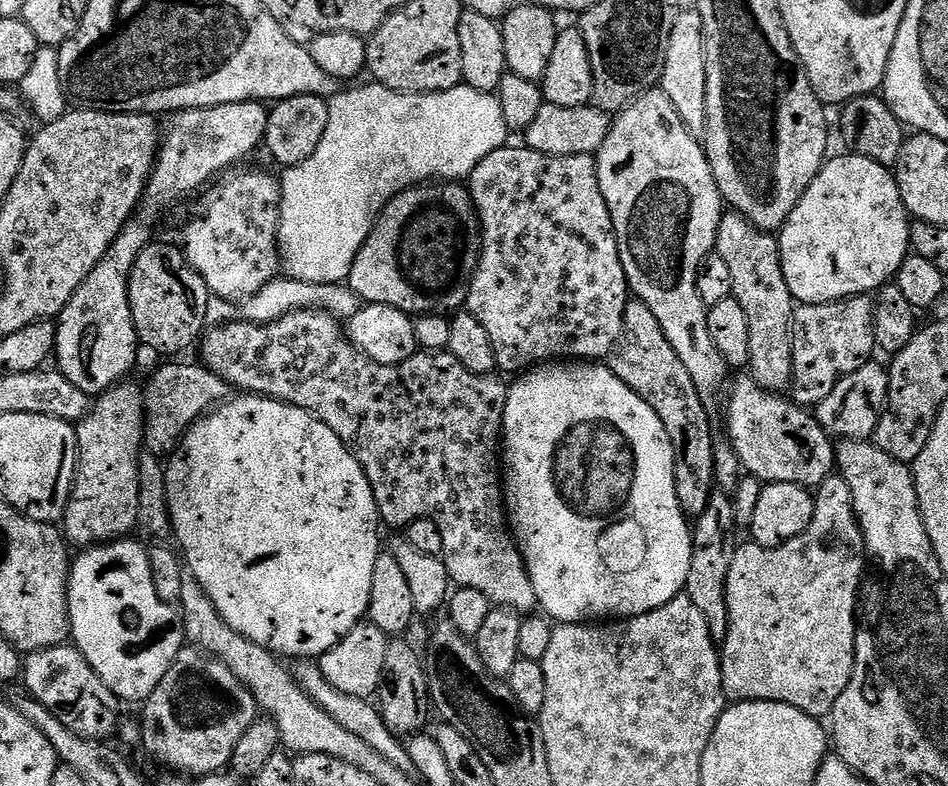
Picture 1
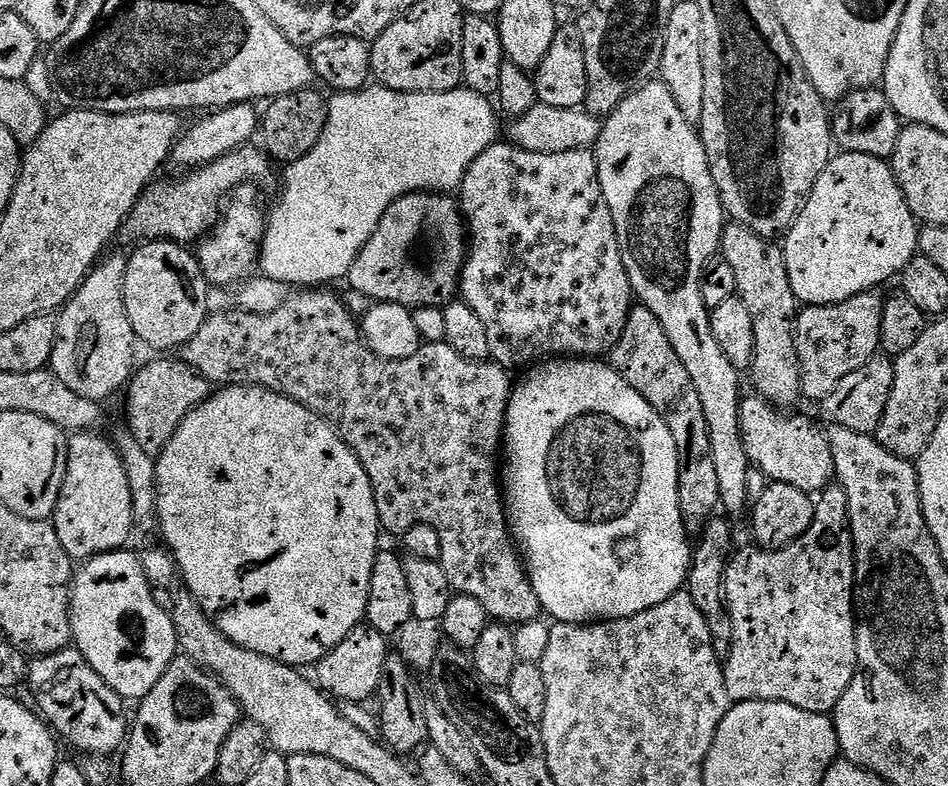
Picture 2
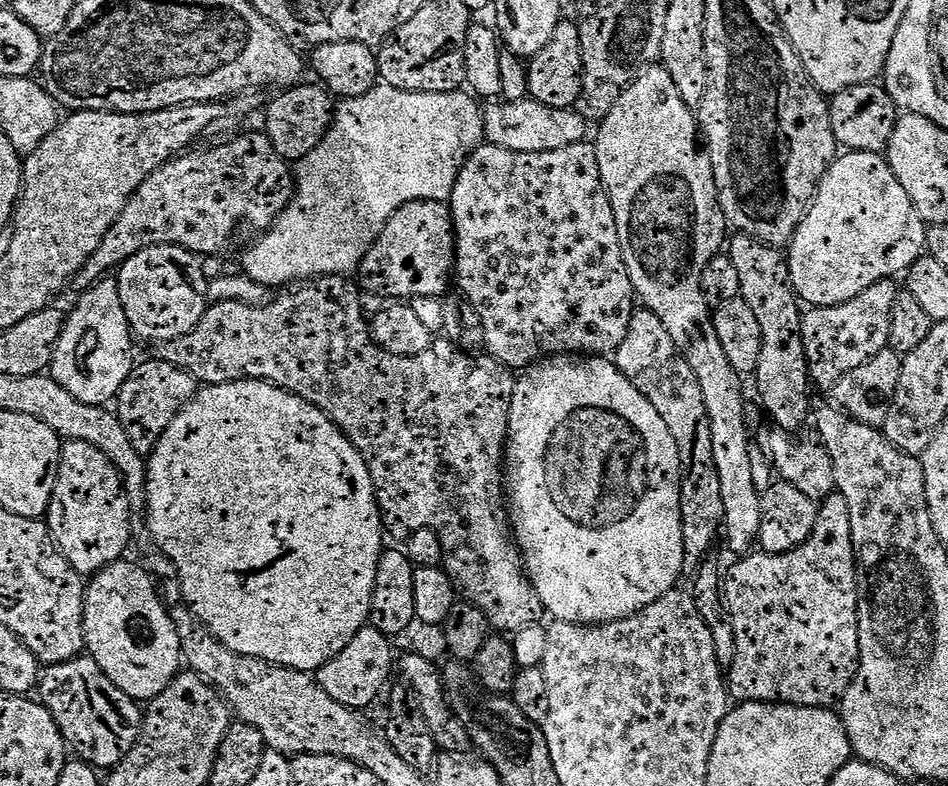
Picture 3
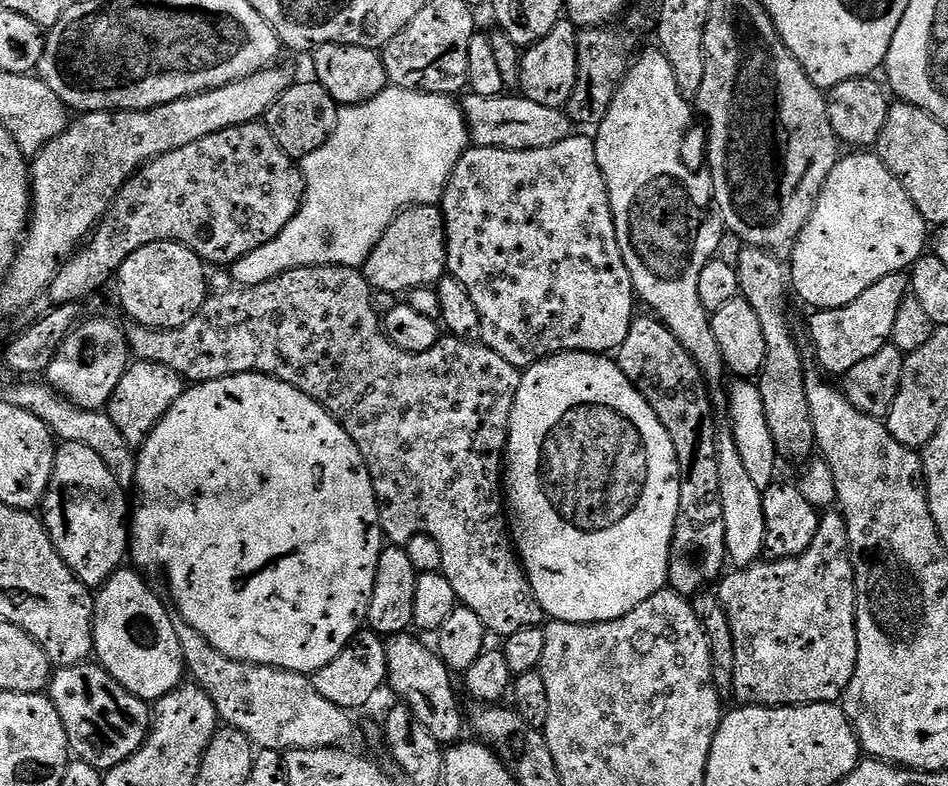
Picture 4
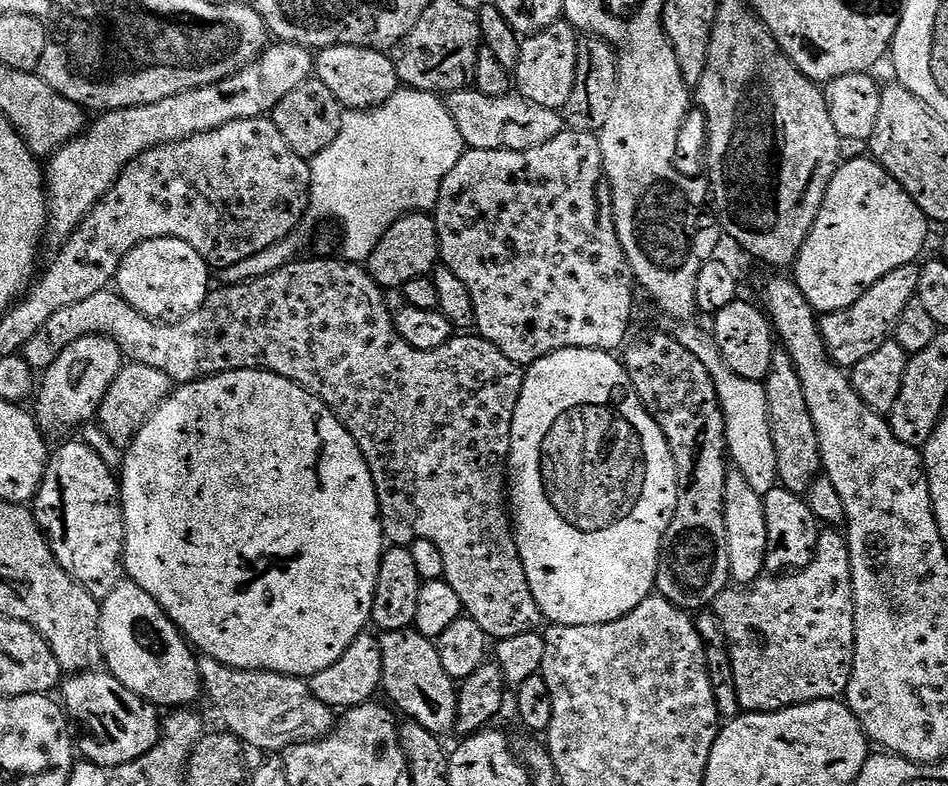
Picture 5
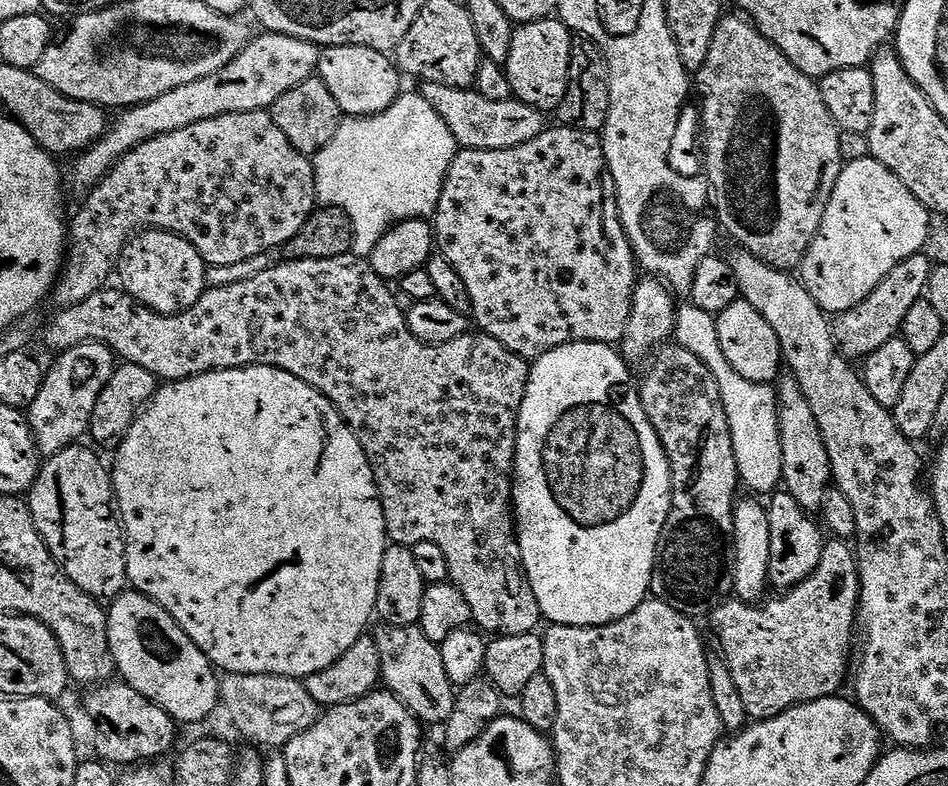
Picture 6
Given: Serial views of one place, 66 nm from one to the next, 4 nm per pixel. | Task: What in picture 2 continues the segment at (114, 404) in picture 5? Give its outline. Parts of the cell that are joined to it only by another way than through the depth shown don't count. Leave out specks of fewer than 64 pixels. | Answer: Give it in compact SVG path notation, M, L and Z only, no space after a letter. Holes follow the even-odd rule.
M156 358L153 364L133 375L127 385L128 392L128 424L127 431L134 434L134 439L146 454L159 458L162 450L174 438L178 426L182 426L184 419L199 405L209 399L210 385L208 379L198 375L183 359Z

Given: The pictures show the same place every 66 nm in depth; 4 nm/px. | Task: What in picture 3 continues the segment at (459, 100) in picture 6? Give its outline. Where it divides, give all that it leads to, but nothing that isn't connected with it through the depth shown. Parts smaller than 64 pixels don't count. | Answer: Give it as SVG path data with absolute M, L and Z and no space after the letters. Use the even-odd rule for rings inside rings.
M534 99L520 100L517 104L497 103L497 108L487 109L489 121L496 120L494 142L499 148L509 148L515 152L545 152L563 150L566 146L585 143L584 136L590 132L589 121L583 120L580 113L571 108L551 108L542 106Z

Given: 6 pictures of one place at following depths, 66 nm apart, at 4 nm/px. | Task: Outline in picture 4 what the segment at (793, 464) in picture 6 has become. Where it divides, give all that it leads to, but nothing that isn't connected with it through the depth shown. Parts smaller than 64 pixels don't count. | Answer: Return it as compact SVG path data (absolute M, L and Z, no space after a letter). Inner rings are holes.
M744 246L741 249L740 260L735 261L740 291L743 300L754 306L754 314L758 314L762 334L766 337L766 362L758 377L762 406L766 406L766 422L770 426L777 453L783 459L785 456L788 460L807 461L817 451L816 435L814 422L810 418L810 402L806 402L806 361L792 337L792 324L784 313L788 308L788 292L790 296L786 268L780 265L779 255L767 252L765 248Z

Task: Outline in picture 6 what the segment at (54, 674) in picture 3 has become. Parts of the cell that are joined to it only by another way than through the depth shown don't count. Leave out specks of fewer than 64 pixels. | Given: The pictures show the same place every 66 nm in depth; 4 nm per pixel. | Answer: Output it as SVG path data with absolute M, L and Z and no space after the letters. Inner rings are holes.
M108 682L103 686L96 686L84 700L84 708L88 711L90 719L96 723L96 728L100 731L100 741L96 744L95 755L101 761L109 765L128 764L124 766L136 766L141 762L156 762L159 756L164 756L176 744L177 721L172 719L166 710L162 710L154 702L150 702L138 690L134 690L129 684L123 682Z

